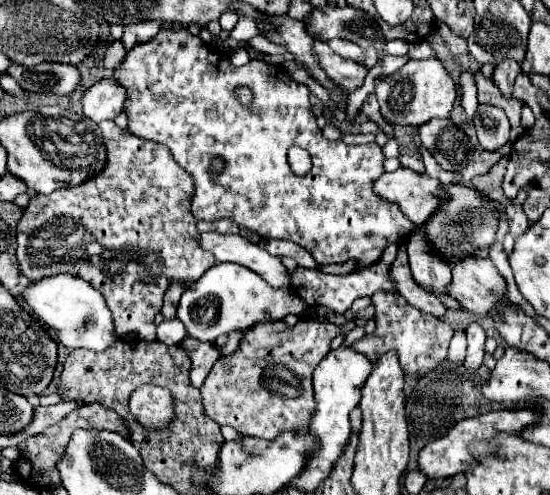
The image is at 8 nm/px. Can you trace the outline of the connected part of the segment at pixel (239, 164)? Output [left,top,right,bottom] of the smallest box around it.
[113,25,413,269]

